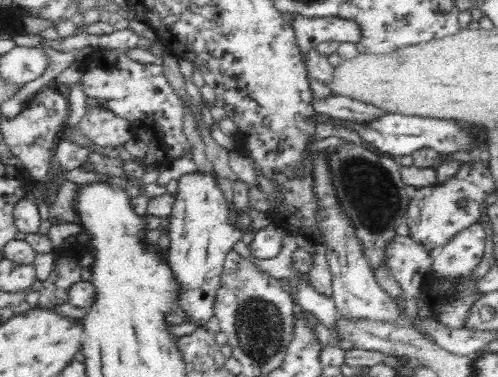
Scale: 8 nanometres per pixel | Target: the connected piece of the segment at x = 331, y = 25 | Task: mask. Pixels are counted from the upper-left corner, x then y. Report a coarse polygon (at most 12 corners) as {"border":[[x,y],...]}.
{"border":[[339,18],[289,19],[303,63],[310,47],[357,44],[364,29]]}

